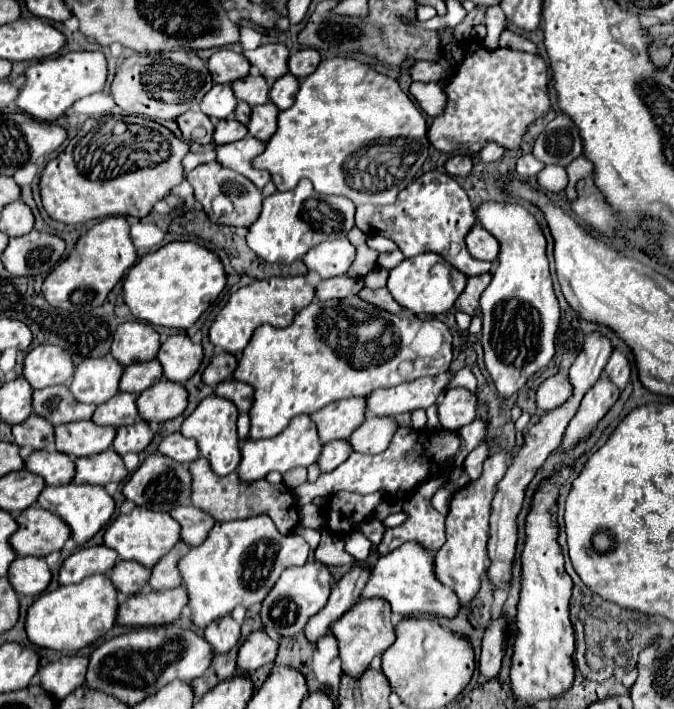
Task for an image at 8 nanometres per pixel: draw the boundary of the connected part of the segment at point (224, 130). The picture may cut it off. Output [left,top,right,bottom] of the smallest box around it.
[214,116,248,146]

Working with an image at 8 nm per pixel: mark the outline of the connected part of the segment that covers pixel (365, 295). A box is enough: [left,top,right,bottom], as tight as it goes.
[358,288,404,314]

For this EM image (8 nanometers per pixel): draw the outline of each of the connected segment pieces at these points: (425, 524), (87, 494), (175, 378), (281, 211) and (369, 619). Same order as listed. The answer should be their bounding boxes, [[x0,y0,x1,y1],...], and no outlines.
[[376,476,446,556],[38,484,114,544],[156,334,202,384],[246,180,354,264],[332,600,394,678]]

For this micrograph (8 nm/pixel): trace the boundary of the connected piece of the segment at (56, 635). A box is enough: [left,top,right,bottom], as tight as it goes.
[24,574,116,650]

